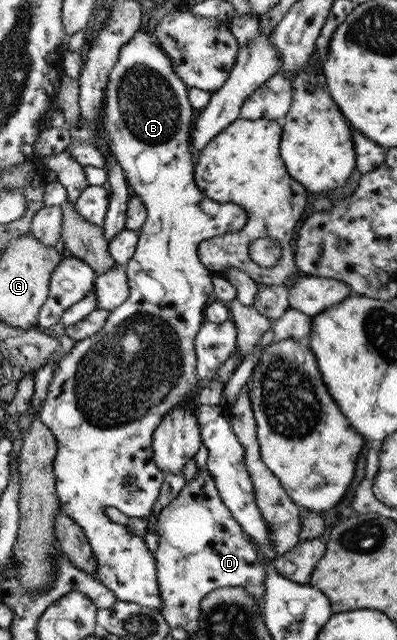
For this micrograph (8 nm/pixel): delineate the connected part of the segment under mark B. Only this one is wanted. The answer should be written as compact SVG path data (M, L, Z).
M140 28L135 32L134 36L122 47L122 51L119 52L118 62L113 67L113 70L111 70L111 74L109 74L110 78L106 87L106 99L104 99L102 119L96 121L96 123L90 123L84 117L80 117L75 123L66 126L71 137L74 137L75 140L91 144L97 149L97 139L105 138L108 141L108 146L112 154L118 159L119 165L130 185L130 189L134 195L141 198L145 206L147 217L139 230L141 235L138 239L137 251L134 253L133 259L129 260L125 265L125 274L127 274L130 295L121 306L109 313L105 327L103 327L98 335L77 342L70 353L59 358L56 370L54 371L54 379L50 383L50 391L47 392L46 401L43 402L42 409L39 410L35 417L43 421L46 426L50 426L50 430L58 440L58 455L54 461L54 473L57 477L57 494L61 502L61 511L67 513L71 519L74 519L82 527L84 534L87 536L88 543L91 545L96 559L96 580L103 582L103 585L106 585L107 589L113 590L117 598L121 601L130 601L131 603L138 603L139 605L161 611L165 607L165 604L163 604L161 588L158 585L157 558L154 556L154 553L148 553L146 551L147 545L145 545L143 538L140 538L137 534L132 534L124 526L113 523L107 517L105 508L116 507L121 513L129 517L147 519L151 515L165 476L162 470L158 468L157 462L154 461L154 432L157 431L158 425L162 423L163 418L171 410L179 408L179 406L185 406L189 402L189 397L192 397L192 393L194 393L194 387L202 380L198 376L197 370L197 336L199 330L202 330L203 311L206 311L205 307L208 307L207 301L209 301L209 296L214 292L214 289L212 285L213 275L202 265L201 259L198 257L198 247L203 240L227 233L235 233L243 229L248 221L248 215L240 205L222 205L219 202L209 199L202 192L200 186L195 185L196 181L193 181L193 171L197 169L197 166L193 163L193 129L195 125L193 121L195 121L195 117L193 117L193 107L189 105L189 86L178 76L178 71L175 71L174 67L171 66L171 57L162 49L155 33L151 34L147 29Z

